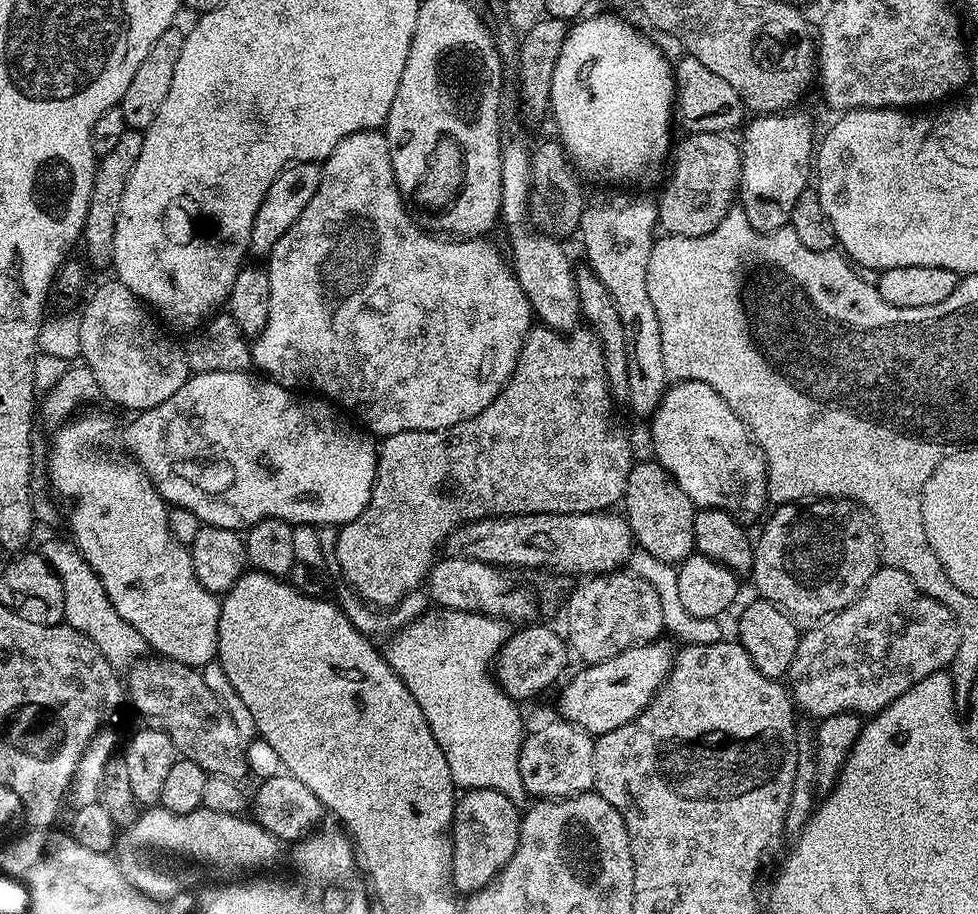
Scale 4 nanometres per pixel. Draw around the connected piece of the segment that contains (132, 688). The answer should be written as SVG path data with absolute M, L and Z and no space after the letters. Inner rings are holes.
M167 658L159 661L161 664L144 664L137 662L127 669L126 692L130 697L130 704L136 707L138 715L144 719L143 723L149 728L162 730L174 742L177 753L190 762L198 762L202 770L209 776L225 776L231 780L243 781L244 775L249 775L246 740L240 737L237 717L232 716L222 706L220 699L206 686L203 671L197 670L191 664L180 664L177 660Z

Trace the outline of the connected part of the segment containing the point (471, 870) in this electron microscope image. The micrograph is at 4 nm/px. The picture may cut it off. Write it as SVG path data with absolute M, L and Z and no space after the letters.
M489 788L467 789L457 799L452 823L454 882L460 894L485 888L510 862L520 841L521 809L506 794Z

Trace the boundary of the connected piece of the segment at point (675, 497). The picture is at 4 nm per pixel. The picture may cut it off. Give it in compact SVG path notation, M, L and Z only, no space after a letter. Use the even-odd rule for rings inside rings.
M655 458L633 463L626 482L622 512L626 517L633 541L643 551L669 566L679 566L687 556L696 552L694 518L697 505L678 486L678 482Z

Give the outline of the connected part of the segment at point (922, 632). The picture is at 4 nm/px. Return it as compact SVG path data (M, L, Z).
M881 566L853 604L812 625L801 635L794 662L788 667L786 684L795 707L815 718L837 716L839 712L875 714L922 682L922 678L945 671L955 661L959 641L960 627L947 606L920 592L902 570Z

